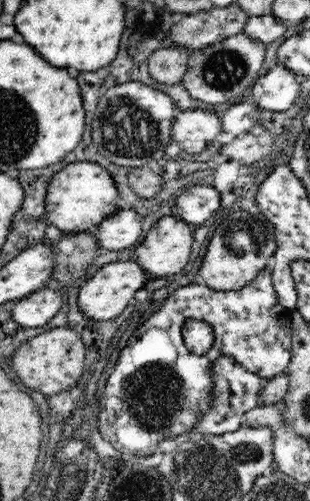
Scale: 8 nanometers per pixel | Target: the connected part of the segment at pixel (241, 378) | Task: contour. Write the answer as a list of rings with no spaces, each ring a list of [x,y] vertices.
[[[219,355],[213,361],[211,371],[213,374],[211,377],[211,409],[196,413],[195,424],[185,432],[191,440],[237,431],[243,423],[245,411],[259,406],[259,399],[261,399],[259,391],[263,389],[265,379],[251,374],[250,371],[239,365],[234,357],[229,355]]]

